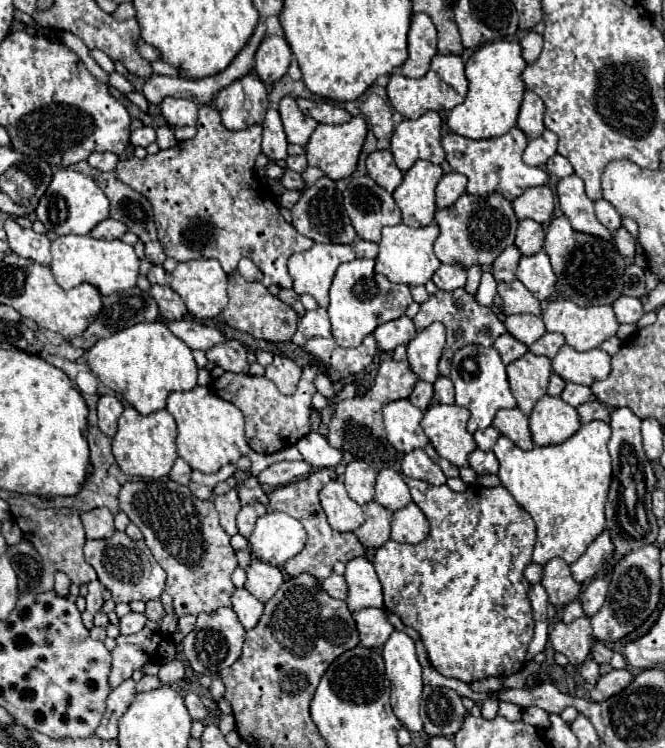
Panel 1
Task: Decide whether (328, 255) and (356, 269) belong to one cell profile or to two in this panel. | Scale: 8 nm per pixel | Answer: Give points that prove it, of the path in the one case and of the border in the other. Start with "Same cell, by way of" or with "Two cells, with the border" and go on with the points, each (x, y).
Two cells, with the border (327, 309), (330, 302), (328, 293), (337, 268), (345, 262), (354, 260), (356, 257)

